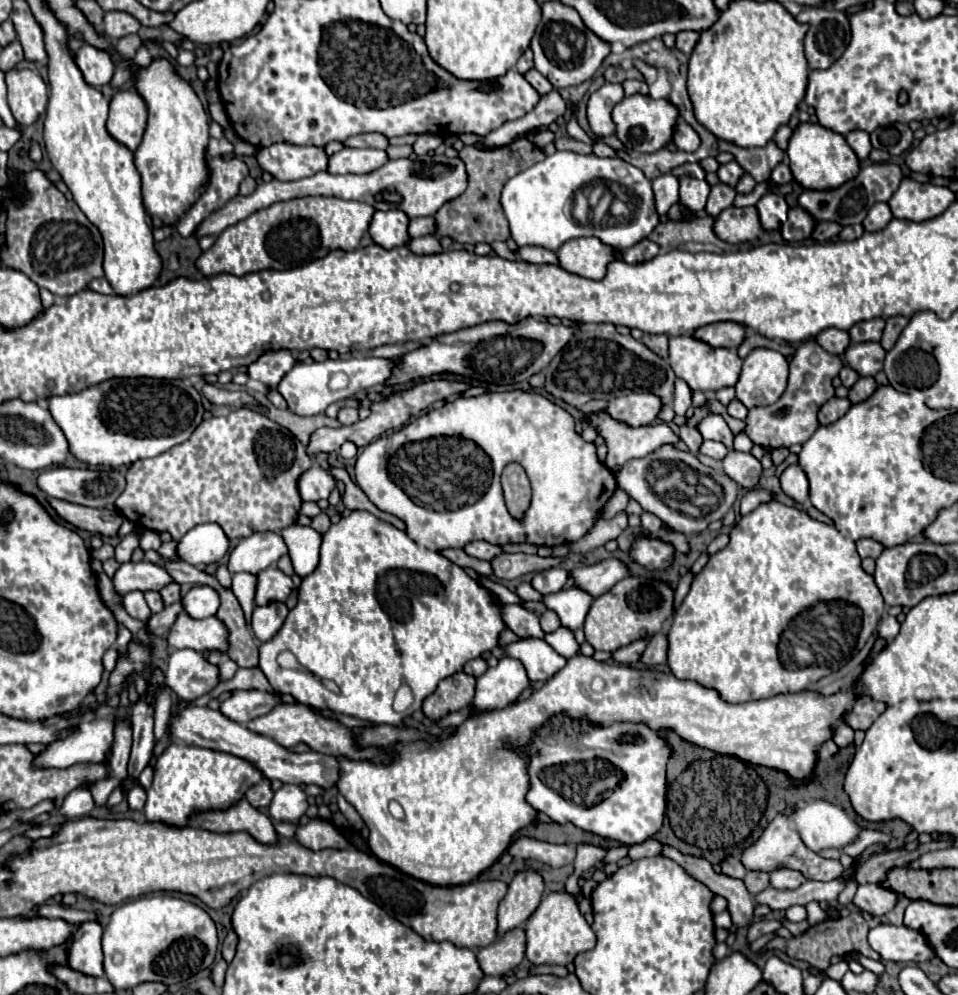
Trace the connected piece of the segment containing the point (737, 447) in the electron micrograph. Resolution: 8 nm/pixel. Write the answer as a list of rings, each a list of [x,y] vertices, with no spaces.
[[[740,431],[738,435],[734,435],[734,451],[752,451],[752,447],[754,447],[754,443],[746,435],[746,431]]]

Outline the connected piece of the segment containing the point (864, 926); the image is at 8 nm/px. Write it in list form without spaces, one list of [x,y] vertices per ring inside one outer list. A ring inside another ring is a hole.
[[[900,897],[892,911],[888,911],[888,913],[882,915],[882,917],[874,917],[872,921],[866,921],[860,911],[852,911],[848,917],[840,917],[840,919],[826,919],[826,921],[822,921],[822,923],[810,927],[810,929],[808,929],[806,933],[802,933],[800,937],[792,937],[792,939],[788,939],[788,941],[782,939],[782,937],[772,939],[772,941],[768,943],[768,949],[780,949],[780,951],[784,951],[788,957],[802,959],[802,961],[806,961],[808,965],[816,965],[818,969],[828,969],[830,957],[834,957],[834,955],[842,957],[842,955],[848,955],[848,953],[852,953],[852,951],[858,951],[858,953],[862,953],[862,955],[866,955],[866,957],[870,957],[870,959],[874,959],[874,961],[878,961],[880,955],[868,945],[868,939],[866,939],[866,937],[868,937],[868,929],[872,929],[872,927],[876,927],[876,925],[880,925],[880,923],[902,925],[904,909],[908,907],[908,903],[910,903],[910,901],[908,901],[906,897]]]

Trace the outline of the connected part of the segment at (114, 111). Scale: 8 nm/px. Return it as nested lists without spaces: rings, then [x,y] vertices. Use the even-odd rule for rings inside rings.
[[[120,89],[110,99],[108,131],[110,135],[134,151],[146,129],[148,109],[142,95],[136,89]]]

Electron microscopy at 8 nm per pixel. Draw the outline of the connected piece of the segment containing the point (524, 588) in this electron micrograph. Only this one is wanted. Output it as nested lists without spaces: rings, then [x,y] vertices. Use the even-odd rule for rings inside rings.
[[[518,585],[516,591],[514,591],[520,599],[526,599],[526,601],[540,601],[540,593],[536,593],[530,585]]]

